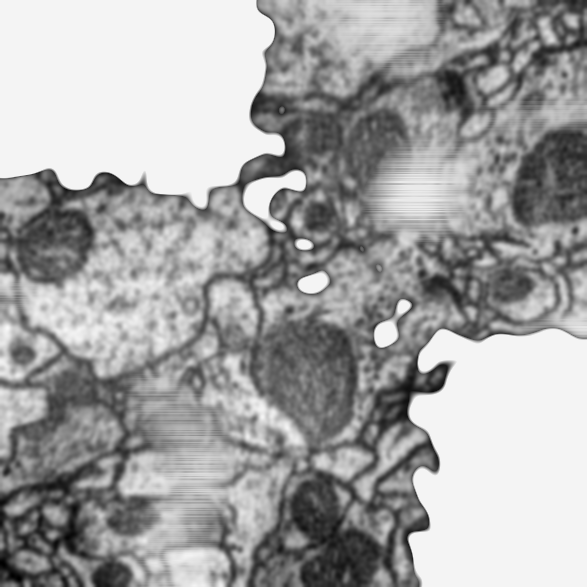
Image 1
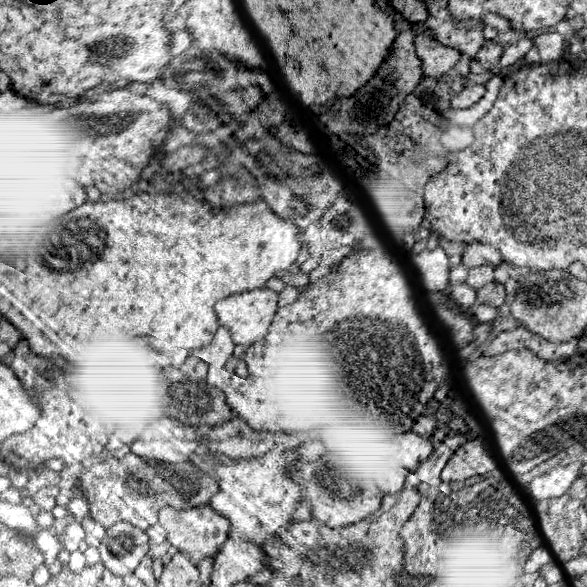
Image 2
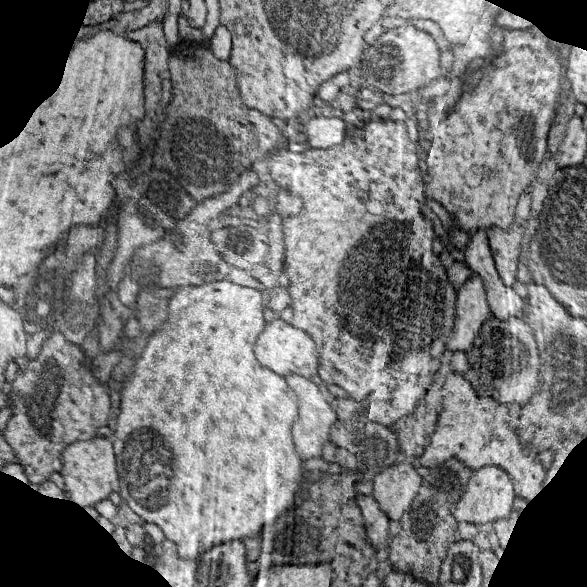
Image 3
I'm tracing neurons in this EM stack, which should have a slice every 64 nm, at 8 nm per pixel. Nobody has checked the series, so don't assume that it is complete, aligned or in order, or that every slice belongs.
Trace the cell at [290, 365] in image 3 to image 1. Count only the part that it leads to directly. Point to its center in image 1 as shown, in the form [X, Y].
[230, 303]

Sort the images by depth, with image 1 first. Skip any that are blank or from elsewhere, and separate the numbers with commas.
1, 3, 2

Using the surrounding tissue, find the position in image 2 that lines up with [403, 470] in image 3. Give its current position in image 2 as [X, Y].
[181, 438]

